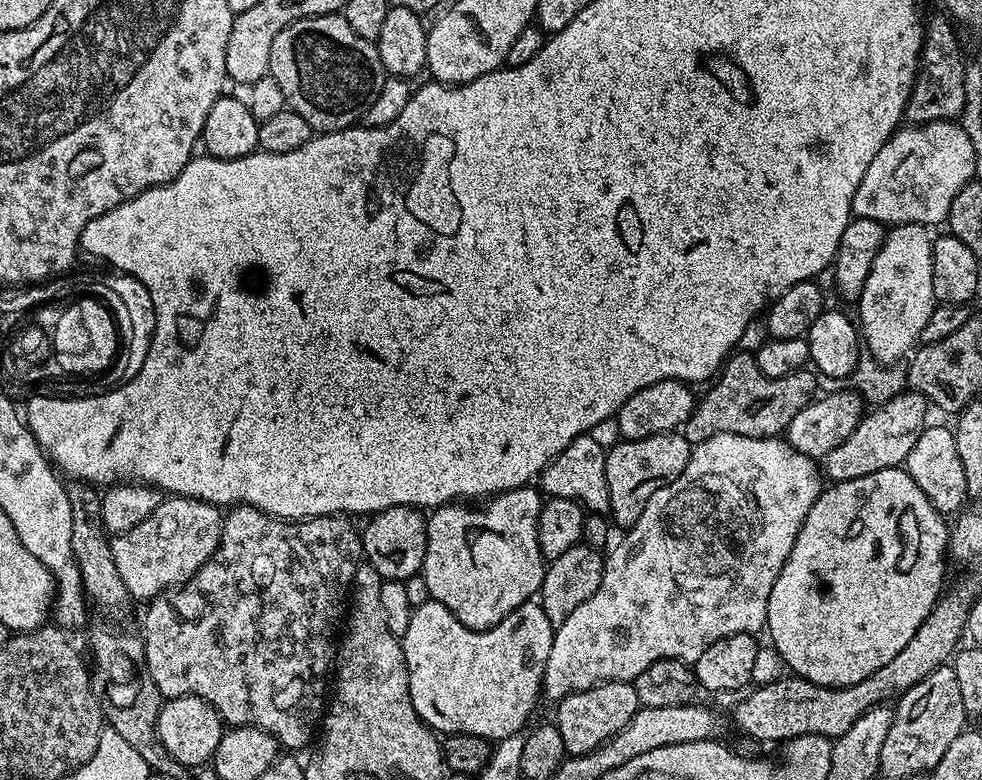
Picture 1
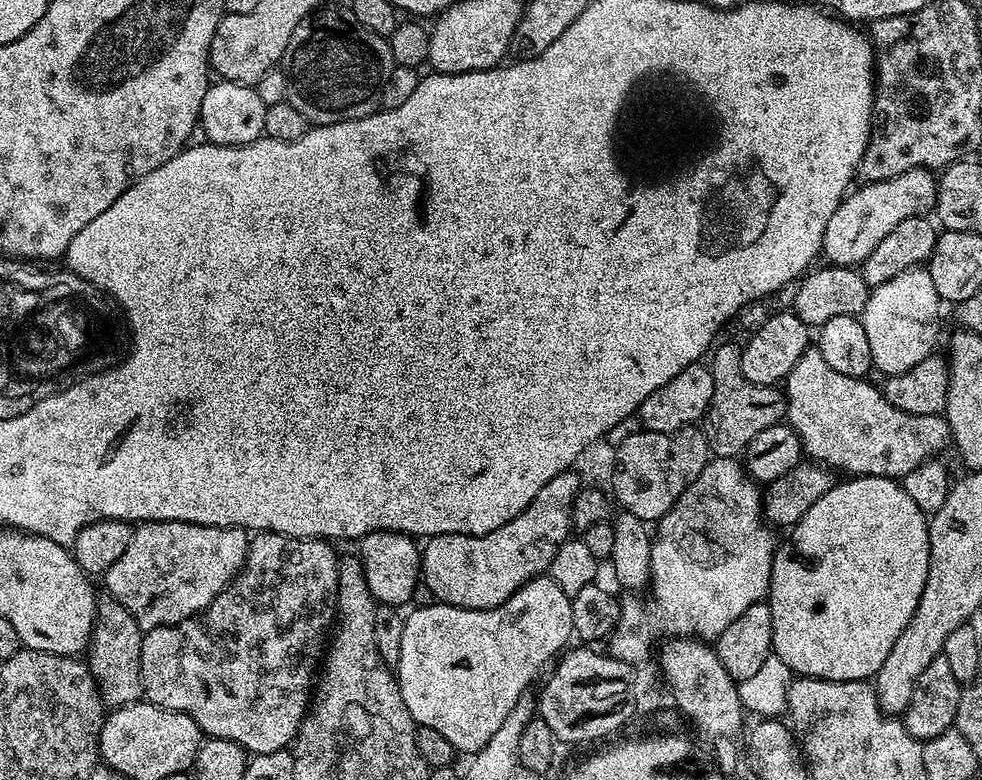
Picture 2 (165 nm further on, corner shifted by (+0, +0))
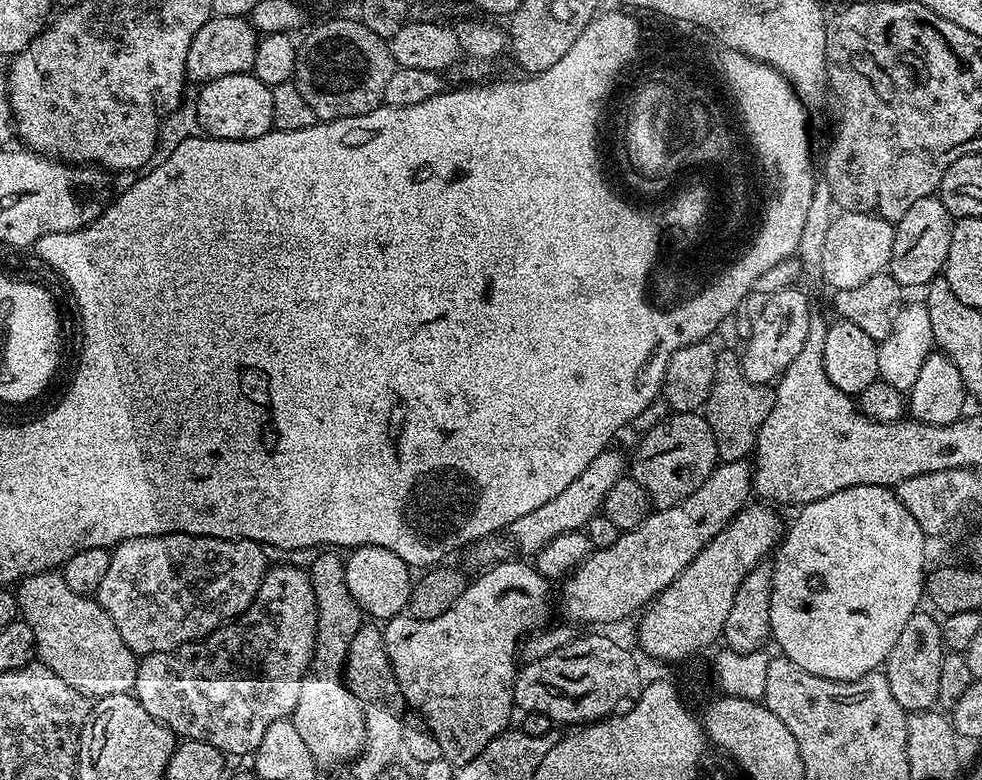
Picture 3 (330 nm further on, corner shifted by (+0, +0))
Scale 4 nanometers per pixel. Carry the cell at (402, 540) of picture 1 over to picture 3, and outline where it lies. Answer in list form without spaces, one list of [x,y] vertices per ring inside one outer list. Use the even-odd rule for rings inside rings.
[[[369,544],[351,549],[344,561],[344,569],[346,586],[350,594],[354,594],[354,602],[358,602],[365,617],[376,622],[387,622],[407,609],[414,583],[414,572],[406,562],[402,562],[402,558],[398,558],[398,554],[394,554],[394,550]]]

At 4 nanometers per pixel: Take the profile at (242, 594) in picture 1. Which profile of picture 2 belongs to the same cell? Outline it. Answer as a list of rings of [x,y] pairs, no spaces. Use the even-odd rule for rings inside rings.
[[[257,532],[251,537],[248,546],[248,556],[244,559],[244,567],[239,576],[210,602],[205,612],[197,616],[186,618],[177,624],[167,624],[157,628],[149,628],[142,638],[142,686],[143,699],[149,704],[156,704],[159,708],[174,710],[194,718],[198,722],[201,733],[214,740],[229,740],[242,746],[249,754],[261,756],[271,752],[283,752],[295,741],[300,733],[300,723],[304,721],[310,708],[310,697],[314,692],[314,677],[318,672],[318,665],[326,652],[326,637],[333,627],[336,619],[336,595],[338,594],[338,566],[340,556],[332,549],[333,545],[323,538],[311,540],[310,538],[294,538],[273,532]]]

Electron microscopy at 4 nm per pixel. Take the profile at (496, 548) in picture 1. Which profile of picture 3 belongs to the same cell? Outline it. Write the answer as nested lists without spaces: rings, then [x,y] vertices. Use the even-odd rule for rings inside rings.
[[[609,446],[604,449],[566,490],[561,490],[550,502],[538,506],[538,510],[530,510],[530,514],[510,522],[501,532],[493,536],[487,536],[484,540],[476,541],[471,549],[472,556],[480,563],[480,566],[491,566],[501,560],[519,560],[521,558],[535,557],[537,552],[542,551],[546,542],[558,538],[558,534],[581,531],[587,525],[591,516],[597,515],[604,507],[606,490],[611,490],[614,482],[618,482],[626,474],[626,456],[615,452],[615,447]]]

